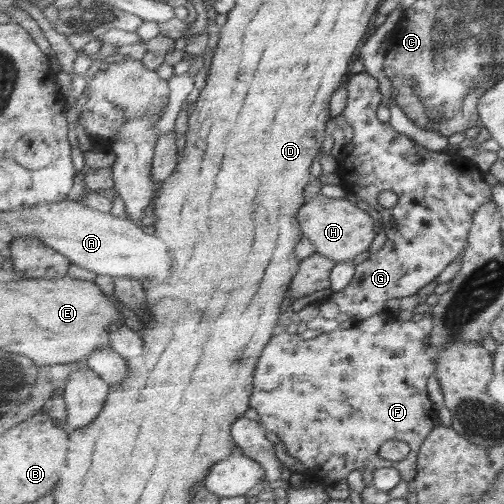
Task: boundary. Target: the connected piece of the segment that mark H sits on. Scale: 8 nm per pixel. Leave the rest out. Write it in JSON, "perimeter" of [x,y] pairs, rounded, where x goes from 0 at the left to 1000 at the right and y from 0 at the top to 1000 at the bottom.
{"perimeter":[[[629,385],[611,393],[607,405],[595,415],[591,431],[595,446],[601,450],[603,468],[621,480],[629,502],[677,522],[732,496],[744,476],[748,444],[726,419],[708,413],[706,405],[696,405],[683,391],[649,393],[649,389]]]}

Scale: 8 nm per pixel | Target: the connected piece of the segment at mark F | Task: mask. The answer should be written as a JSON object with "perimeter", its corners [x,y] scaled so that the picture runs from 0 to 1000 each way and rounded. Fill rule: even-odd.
{"perimeter":[[[764,617],[746,623],[744,627],[710,635],[700,647],[690,653],[665,653],[637,661],[621,673],[601,675],[591,667],[591,659],[571,663],[565,655],[548,657],[544,669],[534,683],[524,690],[524,700],[518,704],[516,716],[508,726],[504,746],[504,776],[496,790],[496,808],[506,812],[514,829],[516,841],[542,857],[554,867],[571,901],[593,913],[605,927],[599,950],[613,950],[629,960],[669,962],[677,954],[685,954],[688,940],[708,931],[714,937],[738,937],[738,940],[760,927],[788,927],[798,940],[800,954],[819,954],[829,944],[829,901],[833,889],[841,881],[841,873],[857,859],[857,853],[871,843],[871,813],[873,810],[855,798],[851,778],[847,778],[847,754],[861,746],[867,734],[871,714],[871,692],[851,681],[843,683],[843,671],[857,663],[861,639],[855,627],[841,627],[833,637],[819,639],[815,633],[792,635],[784,621]],[[768,873],[798,873],[813,883],[813,897],[802,909],[788,917],[764,913],[752,905],[752,889],[760,885],[760,877]]]}

